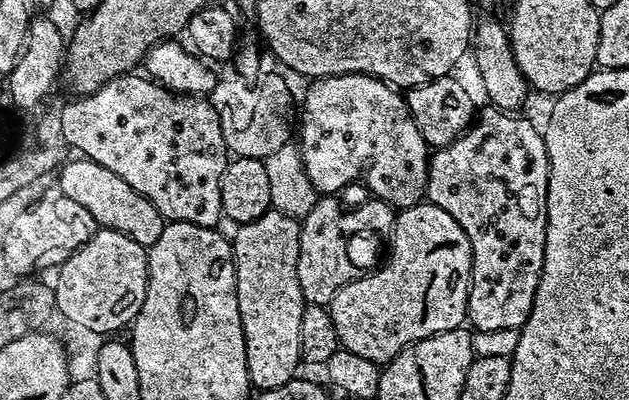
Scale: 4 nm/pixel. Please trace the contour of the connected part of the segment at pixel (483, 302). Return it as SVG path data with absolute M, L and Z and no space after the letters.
M481 108L461 137L435 150L428 159L427 200L454 215L470 239L472 286L468 289L466 321L476 331L520 330L532 313L532 300L536 297L532 284L540 280L537 258L535 261L530 254L524 253L516 258L499 257L500 241L508 245L520 245L523 241L542 243L548 226L548 152L544 135L520 116L524 115L506 109Z

